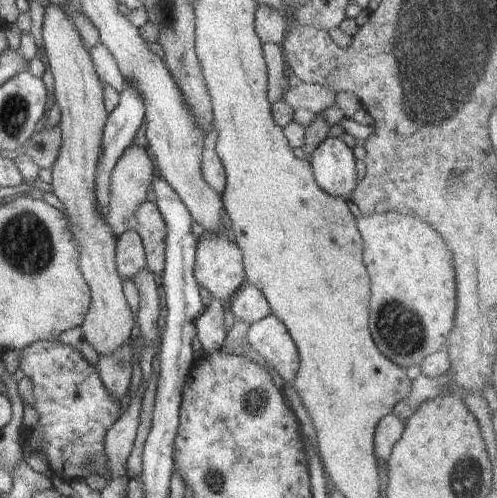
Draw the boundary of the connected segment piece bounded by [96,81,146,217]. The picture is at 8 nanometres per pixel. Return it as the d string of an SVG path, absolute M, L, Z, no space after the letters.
M128 81L125 88L120 93L120 102L114 111L107 116L105 125L102 153L97 167L96 199L98 200L101 213L106 217L107 207L109 206L109 184L110 174L122 157L122 154L136 141L136 132L145 123L146 106L141 94Z

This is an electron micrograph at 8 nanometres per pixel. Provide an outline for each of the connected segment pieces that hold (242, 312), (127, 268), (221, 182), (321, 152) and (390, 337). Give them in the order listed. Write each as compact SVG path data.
M244 282L241 288L230 297L232 313L237 319L252 325L271 314L264 294L258 288Z
M137 230L125 231L117 238L116 265L119 276L132 279L147 267L145 249Z
M212 128L203 143L201 174L210 189L221 196L225 190L225 169L215 152L216 142L217 131Z
M328 136L309 158L319 188L348 199L357 187L356 158L340 137Z
M386 212L377 213L372 215L361 215L356 218L357 230L362 234L364 238L364 264L366 264L366 270L372 278L372 298L370 298L370 332L372 332L372 338L378 346L381 354L384 354L386 358L391 359L395 364L402 366L404 369L408 369L410 366L416 364L420 365L423 359L427 355L439 352L444 349L447 343L447 339L451 336L452 328L454 328L454 312L456 312L456 280L454 280L454 264L452 264L452 250L448 248L448 244L444 242L444 238L426 222L422 222L420 218L416 216L404 216L404 214L398 214L398 212Z

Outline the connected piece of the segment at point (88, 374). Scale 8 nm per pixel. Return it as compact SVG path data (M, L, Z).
M39 341L22 349L19 364L24 375L32 382L33 408L39 417L33 427L26 427L25 430L21 428L23 448L24 445L35 447L53 474L62 480L85 481L93 474L110 479L112 472L108 467L104 440L108 430L121 418L121 402L108 393L97 366L89 364L78 349L58 341Z

